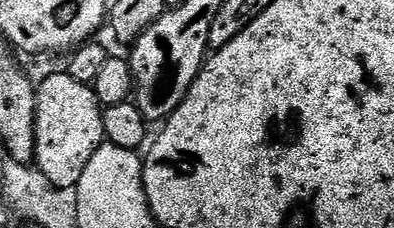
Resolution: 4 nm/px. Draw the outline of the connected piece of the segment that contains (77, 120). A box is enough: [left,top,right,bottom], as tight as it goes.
[34,71,106,188]

